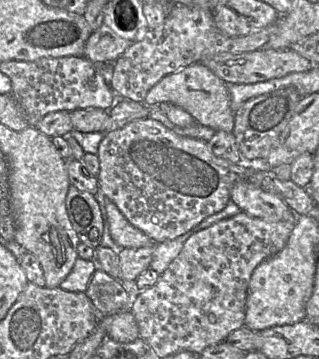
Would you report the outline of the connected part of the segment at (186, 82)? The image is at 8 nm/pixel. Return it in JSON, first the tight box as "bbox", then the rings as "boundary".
{"bbox":[145,63,235,132],"boundary":[[[194,63],[169,74],[151,88],[145,98],[145,104],[159,106],[163,103],[171,103],[184,109],[196,122],[210,127],[216,132],[233,132],[235,113],[231,108],[227,83],[202,63]]]}

